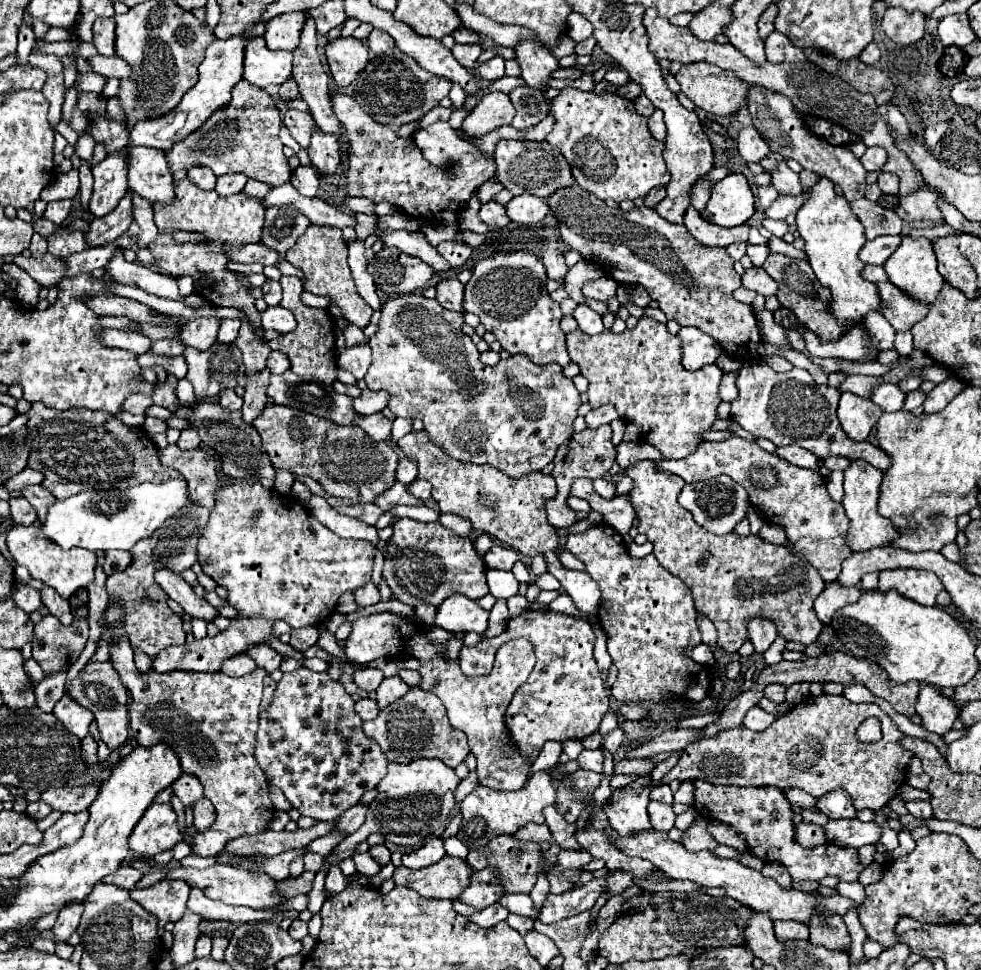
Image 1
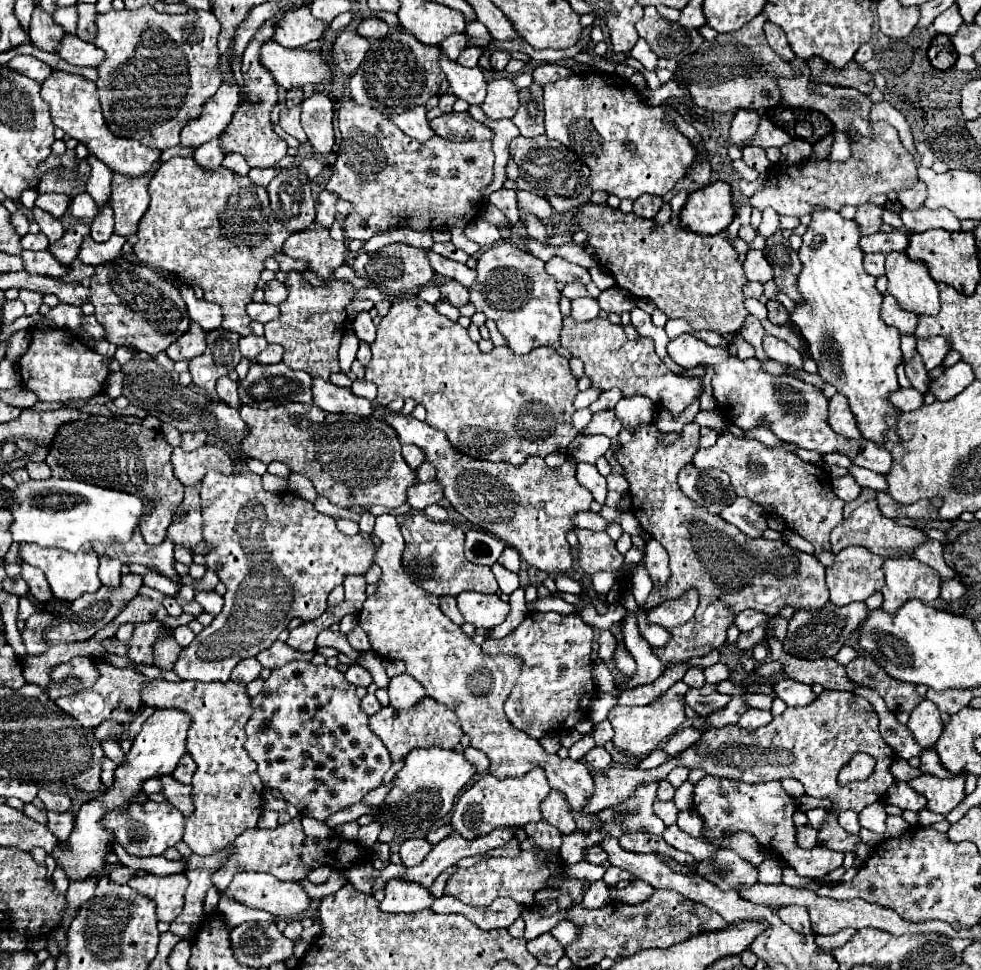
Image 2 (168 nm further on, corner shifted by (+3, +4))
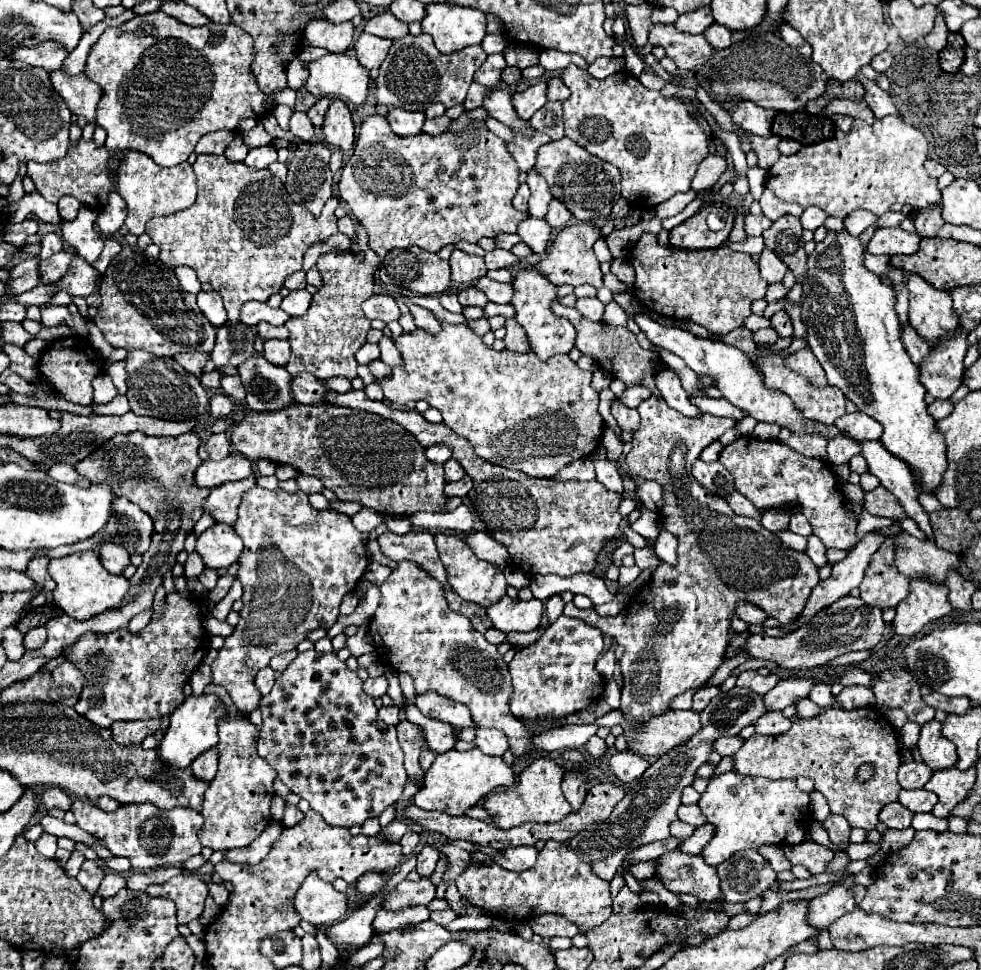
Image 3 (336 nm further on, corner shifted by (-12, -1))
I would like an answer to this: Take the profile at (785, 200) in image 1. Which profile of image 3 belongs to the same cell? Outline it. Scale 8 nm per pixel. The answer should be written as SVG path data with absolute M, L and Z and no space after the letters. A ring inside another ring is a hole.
M886 116L874 120L874 124L866 124L864 120L854 120L850 132L836 130L836 136L812 146L802 146L792 156L782 156L778 162L768 170L766 188L770 188L778 198L786 202L796 202L802 208L818 206L826 214L836 218L846 218L850 212L862 208L870 210L872 214L880 216L890 210L892 204L910 204L912 208L924 208L930 204L940 202L940 190L936 186L936 178L930 178L924 170L928 142L924 134L906 124L900 116Z

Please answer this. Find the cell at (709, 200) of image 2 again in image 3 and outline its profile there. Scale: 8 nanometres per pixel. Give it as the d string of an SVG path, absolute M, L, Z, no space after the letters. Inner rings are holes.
M708 206L698 210L692 218L682 222L680 226L672 228L668 246L682 250L708 250L722 246L728 240L732 224L724 226L720 232L708 232L706 216L708 216Z

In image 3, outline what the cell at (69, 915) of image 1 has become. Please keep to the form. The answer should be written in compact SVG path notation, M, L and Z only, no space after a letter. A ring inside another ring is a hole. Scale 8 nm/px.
M106 874L102 884L100 884L100 888L98 888L98 892L104 898L108 898L108 896L118 894L122 888L126 888L126 878L124 876L120 876L120 874Z

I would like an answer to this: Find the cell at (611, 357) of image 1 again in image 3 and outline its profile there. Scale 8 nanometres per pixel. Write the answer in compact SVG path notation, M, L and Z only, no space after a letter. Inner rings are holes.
M558 302L552 304L552 312L554 314L560 314L566 320L570 320L572 326L578 330L576 348L582 354L592 356L598 362L598 366L604 368L608 374L624 380L626 386L640 384L642 382L642 376L646 372L656 374L656 370L658 370L658 364L656 364L658 362L658 354L656 352L650 352L650 350L642 350L638 346L638 342L636 342L636 336L628 328L610 326L610 324L604 324L604 322L588 322L588 320L584 320L584 316L576 308L568 308L568 306L562 306Z

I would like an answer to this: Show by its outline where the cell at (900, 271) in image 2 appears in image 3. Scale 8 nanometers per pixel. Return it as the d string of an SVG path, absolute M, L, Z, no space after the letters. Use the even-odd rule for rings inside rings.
M922 276L908 278L910 290L910 324L928 344L936 344L948 332L956 330L958 320L952 314L952 298L944 290L936 290Z

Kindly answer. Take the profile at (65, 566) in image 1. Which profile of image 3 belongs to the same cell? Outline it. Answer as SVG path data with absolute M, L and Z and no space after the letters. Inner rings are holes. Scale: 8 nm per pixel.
M92 550L50 560L50 576L56 582L56 588L52 592L54 604L60 610L64 610L68 616L78 620L88 620L106 610L114 610L122 606L124 596L128 594L128 580L120 574L110 574L100 564L98 554Z

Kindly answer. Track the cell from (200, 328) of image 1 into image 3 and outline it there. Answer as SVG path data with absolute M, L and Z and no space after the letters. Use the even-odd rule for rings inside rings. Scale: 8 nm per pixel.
M182 352L182 354L174 354L174 360L184 370L188 370L188 374L194 374L196 378L200 378L204 364L208 360L208 354L204 354L204 352Z

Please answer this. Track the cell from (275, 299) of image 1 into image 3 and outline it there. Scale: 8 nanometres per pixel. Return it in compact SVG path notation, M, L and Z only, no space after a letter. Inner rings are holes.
M296 290L296 292L290 292L284 300L282 300L282 308L290 314L290 316L302 316L308 306L310 306L310 300L312 300L312 294L308 290Z

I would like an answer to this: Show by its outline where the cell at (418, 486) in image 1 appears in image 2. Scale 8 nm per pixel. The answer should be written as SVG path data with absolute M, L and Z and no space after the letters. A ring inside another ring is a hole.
M423 461L421 467L417 469L417 483L429 483L433 479L435 479L435 469L427 461Z

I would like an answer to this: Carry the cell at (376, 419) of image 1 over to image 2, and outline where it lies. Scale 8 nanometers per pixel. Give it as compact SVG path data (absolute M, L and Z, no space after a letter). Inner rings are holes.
M323 379L313 381L313 401L317 407L321 407L329 413L351 413L351 415L359 415L359 417L373 415L371 401L365 401L365 399L353 395L349 389L337 387Z

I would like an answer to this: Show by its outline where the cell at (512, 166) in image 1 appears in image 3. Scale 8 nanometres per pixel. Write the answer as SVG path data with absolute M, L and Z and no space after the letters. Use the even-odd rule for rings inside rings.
M562 138L540 146L538 160L534 164L536 172L546 178L550 192L558 198L580 222L608 218L612 206L620 200L620 172L616 166L588 154L570 138Z

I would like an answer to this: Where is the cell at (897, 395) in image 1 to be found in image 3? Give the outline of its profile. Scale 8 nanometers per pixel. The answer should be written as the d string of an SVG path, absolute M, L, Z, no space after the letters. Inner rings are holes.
M934 400L934 402L928 406L930 416L932 416L932 418L936 418L936 420L946 418L952 410L954 410L954 404L952 404L950 400Z

